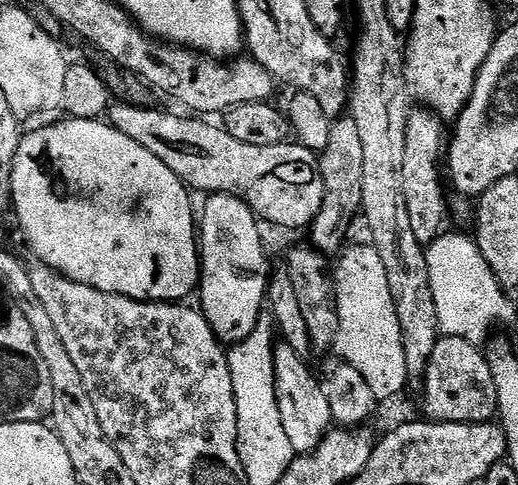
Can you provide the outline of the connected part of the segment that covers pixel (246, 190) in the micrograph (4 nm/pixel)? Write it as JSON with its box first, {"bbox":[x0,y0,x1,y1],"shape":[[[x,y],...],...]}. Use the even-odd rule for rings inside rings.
{"bbox":[105,100,325,230],"shape":[[[126,100],[116,101],[108,109],[105,118],[117,132],[129,136],[136,144],[141,144],[157,160],[169,164],[173,172],[192,191],[204,190],[204,195],[232,194],[237,196],[245,204],[249,204],[255,217],[267,222],[271,226],[280,226],[283,230],[299,230],[310,227],[315,217],[321,212],[321,206],[325,200],[325,180],[323,173],[319,170],[319,154],[316,151],[300,146],[298,141],[288,140],[272,147],[258,147],[252,144],[245,144],[231,136],[222,125],[214,126],[214,121],[204,120],[199,116],[187,116],[191,118],[178,118],[167,110],[151,110],[150,105],[137,106]]]}

